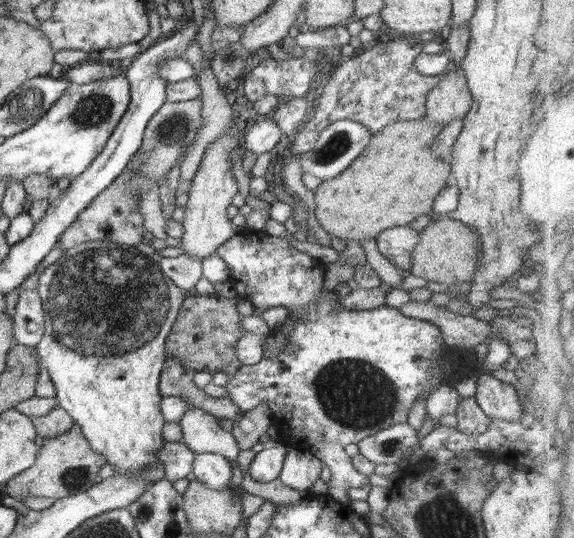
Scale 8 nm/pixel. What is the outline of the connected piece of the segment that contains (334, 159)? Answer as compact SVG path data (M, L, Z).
M347 120L335 121L321 131L313 144L313 149L301 154L301 169L304 173L314 175L322 181L333 179L345 171L353 163L353 160L357 159L357 156L361 155L372 134L361 123Z

